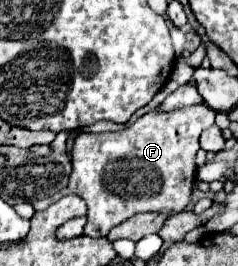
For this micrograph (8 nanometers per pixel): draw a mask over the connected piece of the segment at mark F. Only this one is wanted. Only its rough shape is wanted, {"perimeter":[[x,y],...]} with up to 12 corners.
{"perimeter":[[206,104],[78,134],[84,236],[190,204]]}

